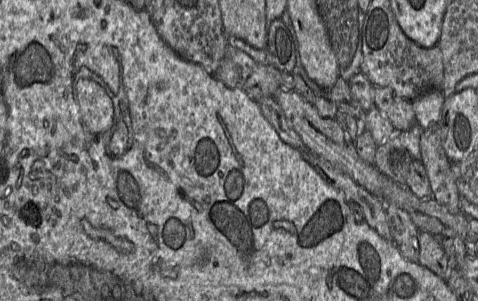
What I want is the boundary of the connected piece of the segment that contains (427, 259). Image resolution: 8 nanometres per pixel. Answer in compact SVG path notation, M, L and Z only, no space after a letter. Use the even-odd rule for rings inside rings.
M419 231L418 244L418 263L440 278L447 280L452 269L449 266L446 252L439 241L427 232Z

